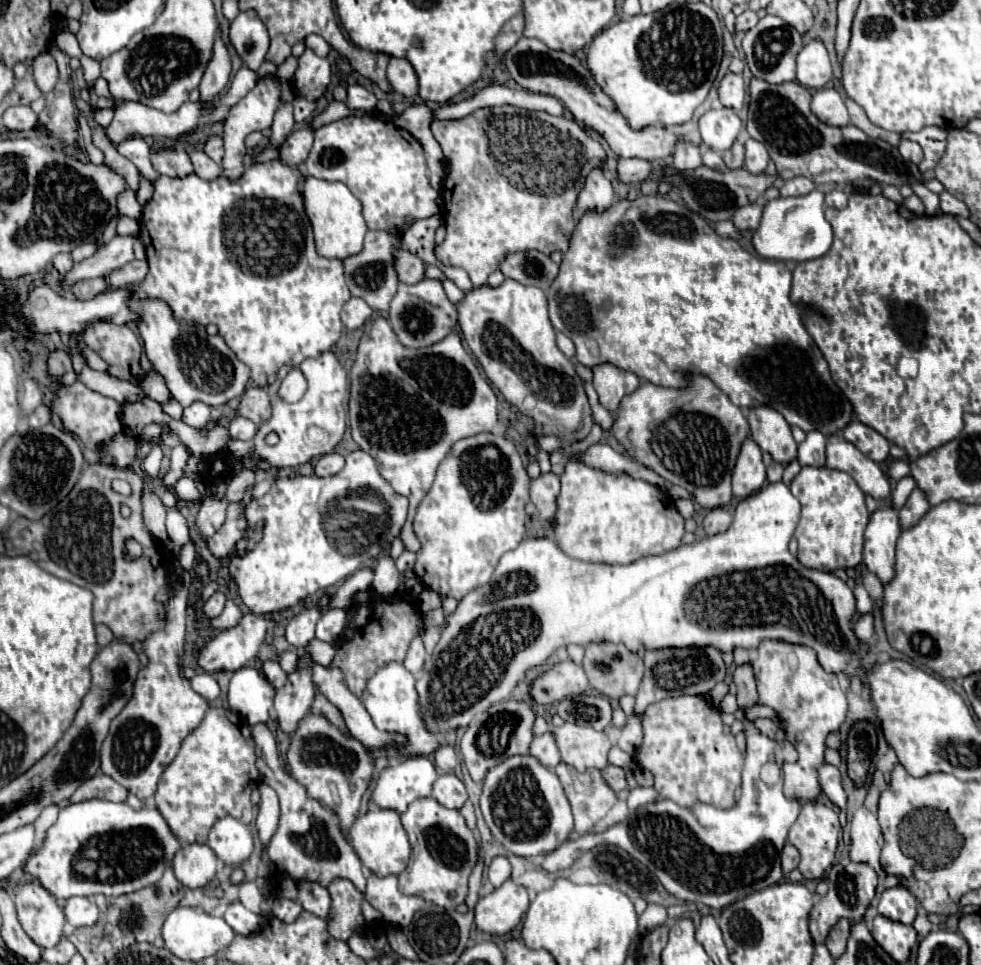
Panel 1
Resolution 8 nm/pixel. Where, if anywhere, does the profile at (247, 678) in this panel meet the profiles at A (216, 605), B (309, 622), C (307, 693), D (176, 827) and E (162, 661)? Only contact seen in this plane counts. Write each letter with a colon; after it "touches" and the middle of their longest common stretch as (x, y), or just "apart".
A: apart
B: apart
C: touches (272, 702)
D: touches (239, 714)
E: apart

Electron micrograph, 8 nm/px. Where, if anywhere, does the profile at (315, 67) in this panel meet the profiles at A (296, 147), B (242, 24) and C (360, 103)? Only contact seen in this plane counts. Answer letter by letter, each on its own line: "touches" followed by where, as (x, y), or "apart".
A: apart
B: apart
C: apart

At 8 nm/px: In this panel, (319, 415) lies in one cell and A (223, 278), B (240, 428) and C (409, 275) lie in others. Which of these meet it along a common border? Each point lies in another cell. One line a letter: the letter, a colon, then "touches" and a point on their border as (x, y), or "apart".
A: touches (313, 357)
B: touches (254, 434)
C: apart

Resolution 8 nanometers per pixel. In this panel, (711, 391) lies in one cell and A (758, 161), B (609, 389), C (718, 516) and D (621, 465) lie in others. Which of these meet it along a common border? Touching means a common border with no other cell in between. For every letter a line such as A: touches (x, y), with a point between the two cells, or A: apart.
A: apart
B: touches (626, 396)
C: touches (716, 508)
D: touches (644, 466)

